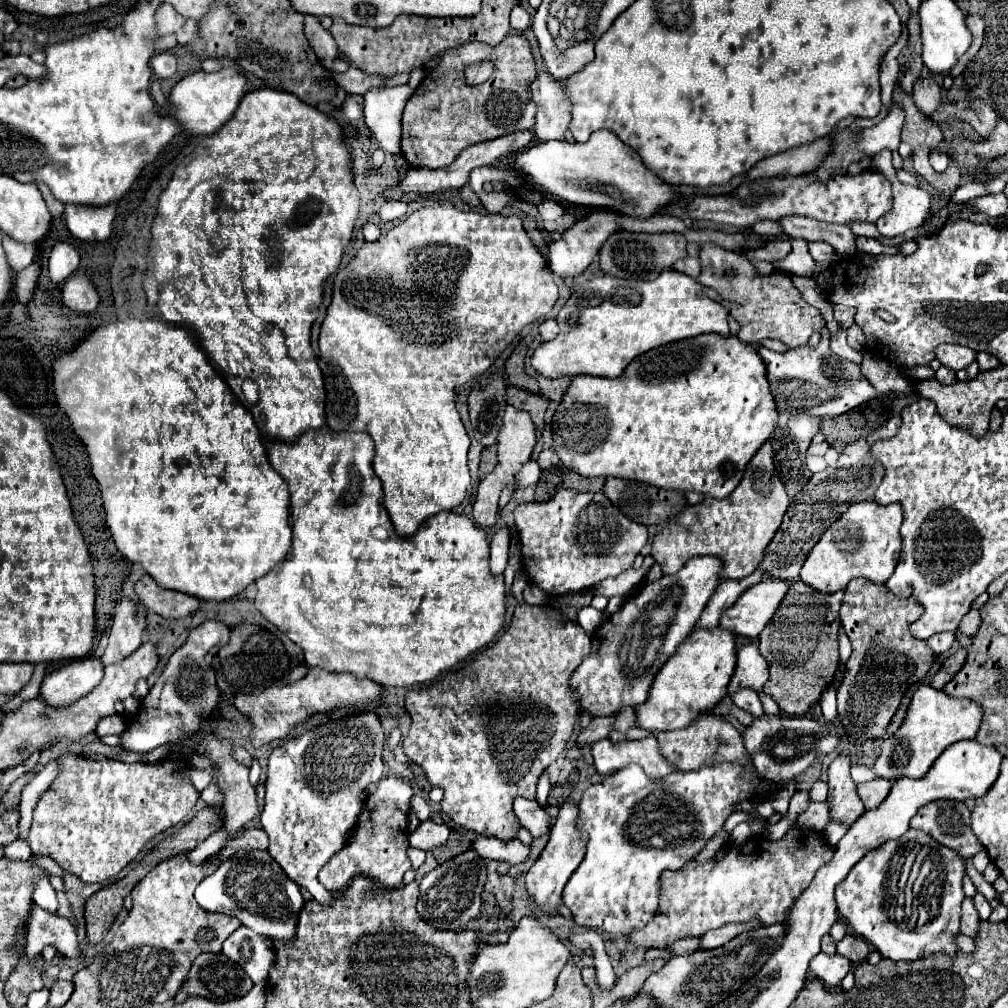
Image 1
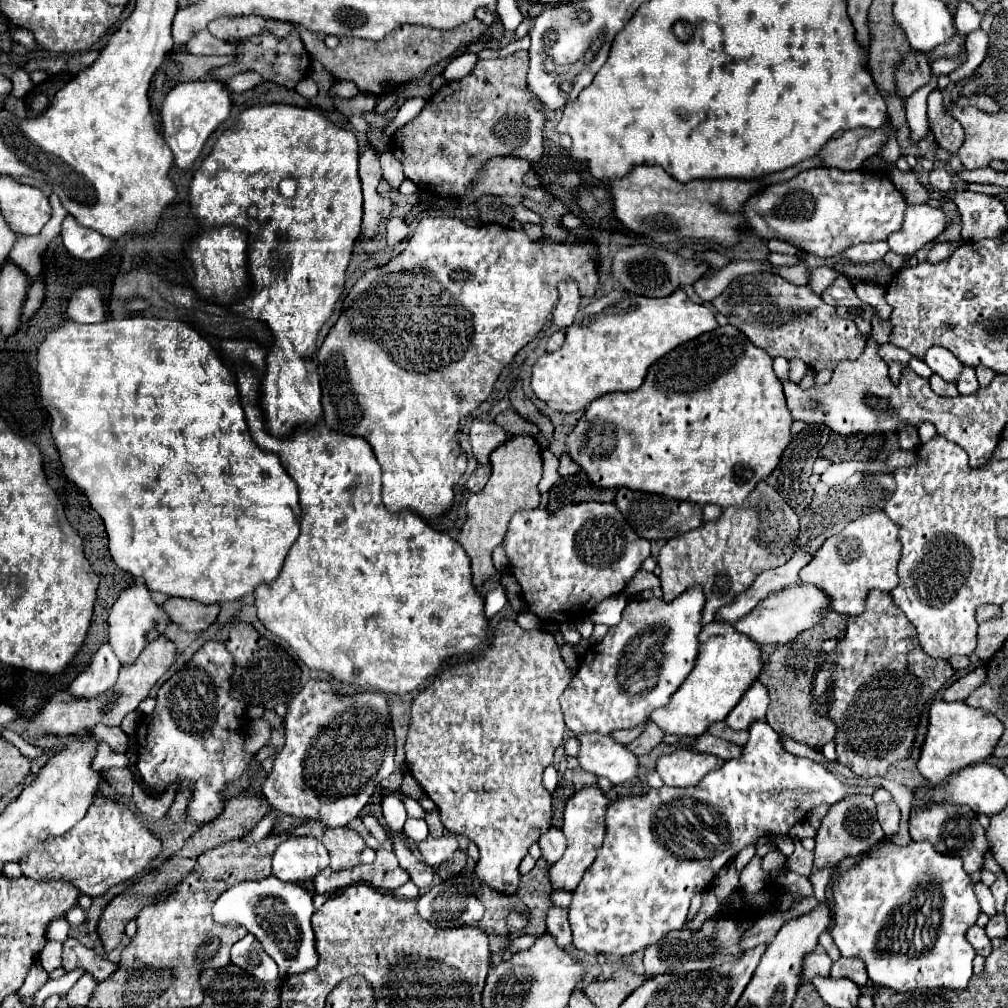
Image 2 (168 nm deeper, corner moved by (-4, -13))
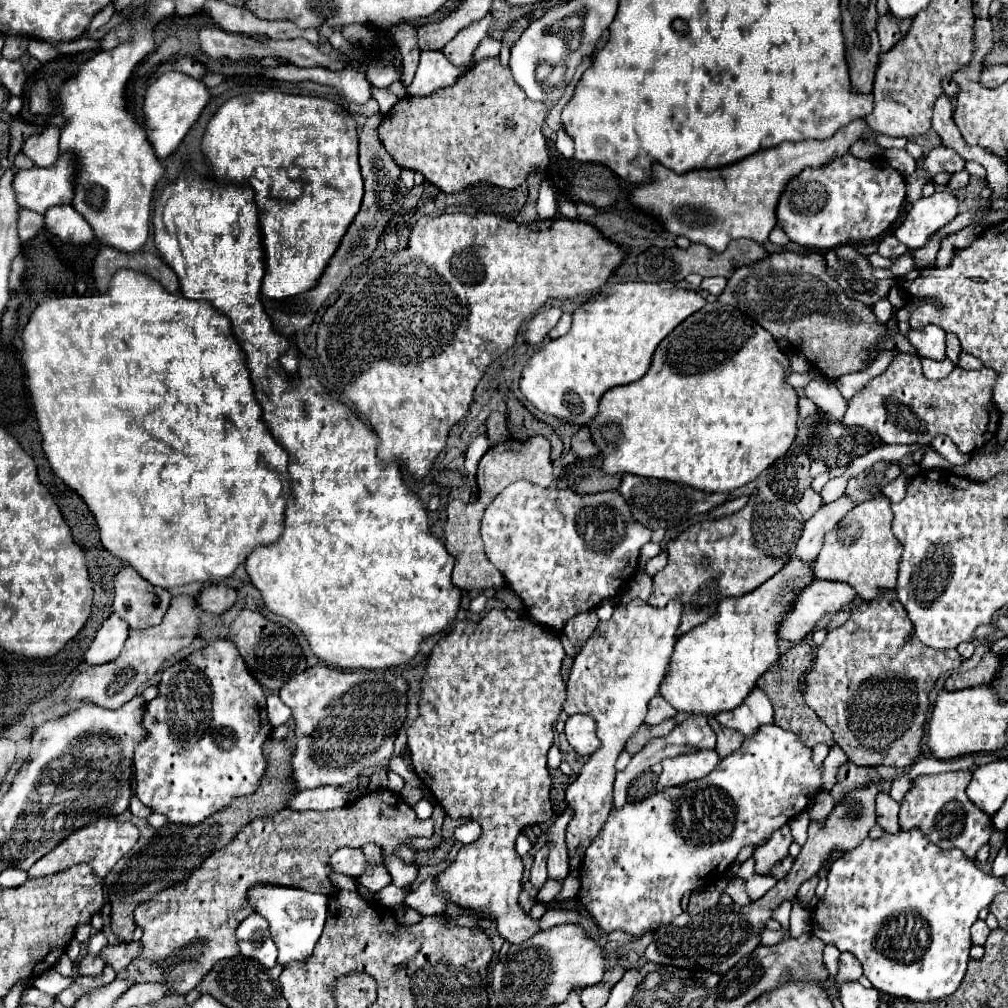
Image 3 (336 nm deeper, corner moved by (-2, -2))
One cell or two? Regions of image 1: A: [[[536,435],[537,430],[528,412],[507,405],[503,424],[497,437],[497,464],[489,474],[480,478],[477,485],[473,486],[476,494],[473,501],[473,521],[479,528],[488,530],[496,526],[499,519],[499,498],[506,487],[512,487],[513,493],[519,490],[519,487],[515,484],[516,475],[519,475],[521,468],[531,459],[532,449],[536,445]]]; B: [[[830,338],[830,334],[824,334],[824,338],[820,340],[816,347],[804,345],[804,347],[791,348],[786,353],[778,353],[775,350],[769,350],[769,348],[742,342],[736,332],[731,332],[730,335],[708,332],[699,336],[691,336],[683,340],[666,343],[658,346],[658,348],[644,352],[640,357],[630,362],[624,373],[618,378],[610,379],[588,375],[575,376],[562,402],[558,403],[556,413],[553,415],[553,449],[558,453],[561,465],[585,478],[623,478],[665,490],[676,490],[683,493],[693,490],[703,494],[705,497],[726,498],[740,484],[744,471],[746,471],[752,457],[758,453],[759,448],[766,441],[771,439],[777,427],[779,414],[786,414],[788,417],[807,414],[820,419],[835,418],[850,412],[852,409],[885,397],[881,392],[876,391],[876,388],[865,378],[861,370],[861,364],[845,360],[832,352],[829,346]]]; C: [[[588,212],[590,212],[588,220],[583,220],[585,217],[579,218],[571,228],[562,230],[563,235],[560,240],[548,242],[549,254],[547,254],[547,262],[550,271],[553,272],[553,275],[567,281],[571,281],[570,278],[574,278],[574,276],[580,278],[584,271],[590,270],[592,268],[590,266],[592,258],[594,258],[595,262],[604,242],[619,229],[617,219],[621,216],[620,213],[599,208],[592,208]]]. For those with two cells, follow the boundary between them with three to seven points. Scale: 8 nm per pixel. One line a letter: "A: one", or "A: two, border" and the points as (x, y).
A: one
B: two, border (757, 346), (756, 349), (764, 363), (769, 388), (779, 413)
C: one

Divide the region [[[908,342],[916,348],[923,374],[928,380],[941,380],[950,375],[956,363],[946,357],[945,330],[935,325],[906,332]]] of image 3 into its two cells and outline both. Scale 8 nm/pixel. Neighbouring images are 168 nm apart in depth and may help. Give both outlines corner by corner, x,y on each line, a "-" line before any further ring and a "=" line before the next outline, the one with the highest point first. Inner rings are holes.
926,325
921,329
909,329
905,337
916,348
919,357
930,358
930,360
947,358
945,330
942,328
=
920,357
923,374
928,380
941,380
950,375
956,363
951,362
950,358
944,360
930,360
930,358

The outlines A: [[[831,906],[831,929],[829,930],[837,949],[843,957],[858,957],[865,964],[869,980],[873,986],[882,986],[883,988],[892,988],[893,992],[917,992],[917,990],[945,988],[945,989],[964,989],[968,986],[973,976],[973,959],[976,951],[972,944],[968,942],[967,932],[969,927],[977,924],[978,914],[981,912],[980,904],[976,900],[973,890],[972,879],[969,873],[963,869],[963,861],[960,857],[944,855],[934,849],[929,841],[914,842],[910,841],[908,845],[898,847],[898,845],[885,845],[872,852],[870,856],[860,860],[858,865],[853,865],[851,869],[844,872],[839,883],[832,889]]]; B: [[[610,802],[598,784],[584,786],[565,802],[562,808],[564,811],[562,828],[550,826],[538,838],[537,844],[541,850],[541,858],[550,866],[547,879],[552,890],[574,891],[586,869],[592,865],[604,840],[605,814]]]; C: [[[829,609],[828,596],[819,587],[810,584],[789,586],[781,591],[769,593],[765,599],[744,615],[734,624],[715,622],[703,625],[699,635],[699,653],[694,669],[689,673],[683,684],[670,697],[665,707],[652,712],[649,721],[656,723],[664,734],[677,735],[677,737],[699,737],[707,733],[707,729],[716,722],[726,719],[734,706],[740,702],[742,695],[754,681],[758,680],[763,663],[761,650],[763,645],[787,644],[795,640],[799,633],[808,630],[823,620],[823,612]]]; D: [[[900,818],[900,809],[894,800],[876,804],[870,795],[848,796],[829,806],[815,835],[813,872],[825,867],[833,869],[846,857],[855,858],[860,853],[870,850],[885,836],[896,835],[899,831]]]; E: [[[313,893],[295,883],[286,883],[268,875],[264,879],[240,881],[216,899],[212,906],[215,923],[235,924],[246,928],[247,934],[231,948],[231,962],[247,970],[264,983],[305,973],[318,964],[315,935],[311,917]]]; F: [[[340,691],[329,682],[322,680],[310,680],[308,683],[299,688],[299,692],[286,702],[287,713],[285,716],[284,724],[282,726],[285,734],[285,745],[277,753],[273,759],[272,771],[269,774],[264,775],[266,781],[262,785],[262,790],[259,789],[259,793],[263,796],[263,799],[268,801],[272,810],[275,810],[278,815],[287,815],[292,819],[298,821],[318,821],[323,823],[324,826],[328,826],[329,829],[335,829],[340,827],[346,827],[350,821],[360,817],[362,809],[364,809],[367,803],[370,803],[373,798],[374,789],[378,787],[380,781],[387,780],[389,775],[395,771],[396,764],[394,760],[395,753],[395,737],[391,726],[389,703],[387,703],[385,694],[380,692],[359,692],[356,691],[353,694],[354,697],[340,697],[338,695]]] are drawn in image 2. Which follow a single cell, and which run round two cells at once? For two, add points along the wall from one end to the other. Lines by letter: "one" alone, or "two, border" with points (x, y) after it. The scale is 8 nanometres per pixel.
A: one
B: two, border (560, 830), (563, 832), (566, 841), (565, 848), (561, 855), (549, 865)
C: two, border (733, 624), (738, 631), (760, 646)
D: two, border (877, 804), (875, 807), (876, 820), (885, 835)
E: two, border (247, 933), (252, 934), (261, 944), (263, 950), (277, 965), (278, 974), (282, 978)
F: one

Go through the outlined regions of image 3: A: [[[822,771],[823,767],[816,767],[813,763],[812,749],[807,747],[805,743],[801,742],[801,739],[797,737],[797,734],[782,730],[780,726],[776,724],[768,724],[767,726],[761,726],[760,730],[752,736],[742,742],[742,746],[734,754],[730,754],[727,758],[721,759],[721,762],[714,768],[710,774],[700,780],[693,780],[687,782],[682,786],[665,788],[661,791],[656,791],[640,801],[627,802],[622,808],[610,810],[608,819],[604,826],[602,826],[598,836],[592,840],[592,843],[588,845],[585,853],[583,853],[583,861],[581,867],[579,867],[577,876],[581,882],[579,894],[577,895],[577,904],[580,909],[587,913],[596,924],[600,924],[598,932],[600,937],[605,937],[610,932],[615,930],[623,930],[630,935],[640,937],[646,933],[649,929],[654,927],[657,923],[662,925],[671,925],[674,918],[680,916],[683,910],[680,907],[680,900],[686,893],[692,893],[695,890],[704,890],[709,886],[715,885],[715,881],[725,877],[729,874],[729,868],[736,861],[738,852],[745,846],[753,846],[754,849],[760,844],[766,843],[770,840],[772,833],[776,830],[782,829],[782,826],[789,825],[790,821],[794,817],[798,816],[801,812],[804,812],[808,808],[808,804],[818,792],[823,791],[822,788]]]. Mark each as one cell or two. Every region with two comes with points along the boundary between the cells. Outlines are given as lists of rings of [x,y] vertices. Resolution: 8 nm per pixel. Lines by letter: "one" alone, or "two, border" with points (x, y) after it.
A: one

